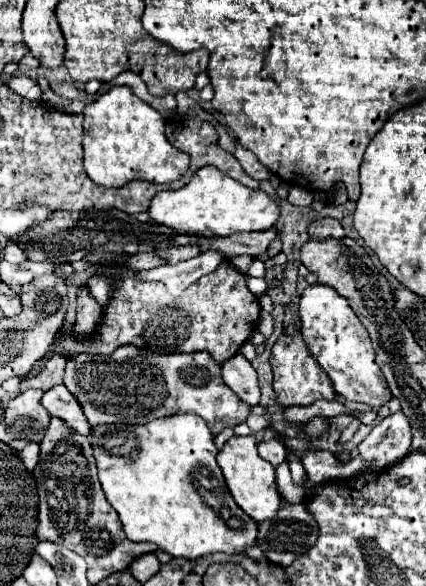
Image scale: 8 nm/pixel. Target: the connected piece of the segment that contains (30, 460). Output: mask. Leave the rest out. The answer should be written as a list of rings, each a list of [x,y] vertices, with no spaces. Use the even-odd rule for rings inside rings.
[[[36,442],[28,444],[28,446],[20,452],[20,458],[24,460],[24,466],[26,466],[28,470],[34,470],[34,466],[38,464],[38,454],[40,454],[40,444],[36,444]]]

